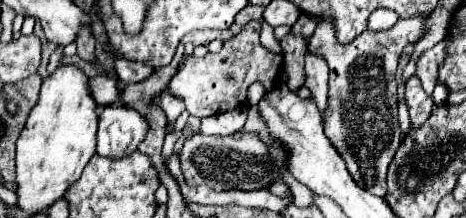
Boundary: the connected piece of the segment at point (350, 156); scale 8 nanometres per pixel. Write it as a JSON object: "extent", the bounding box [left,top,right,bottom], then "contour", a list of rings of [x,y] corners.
{"extent":[307,17,425,197],"contour":[[[411,17],[399,19],[387,31],[363,31],[351,43],[343,45],[335,39],[331,19],[317,19],[317,29],[307,43],[309,53],[321,55],[329,65],[329,105],[323,117],[325,133],[339,155],[345,159],[355,183],[377,197],[387,193],[387,167],[401,143],[395,83],[397,59],[405,45],[417,43],[423,33],[425,17]]]}

